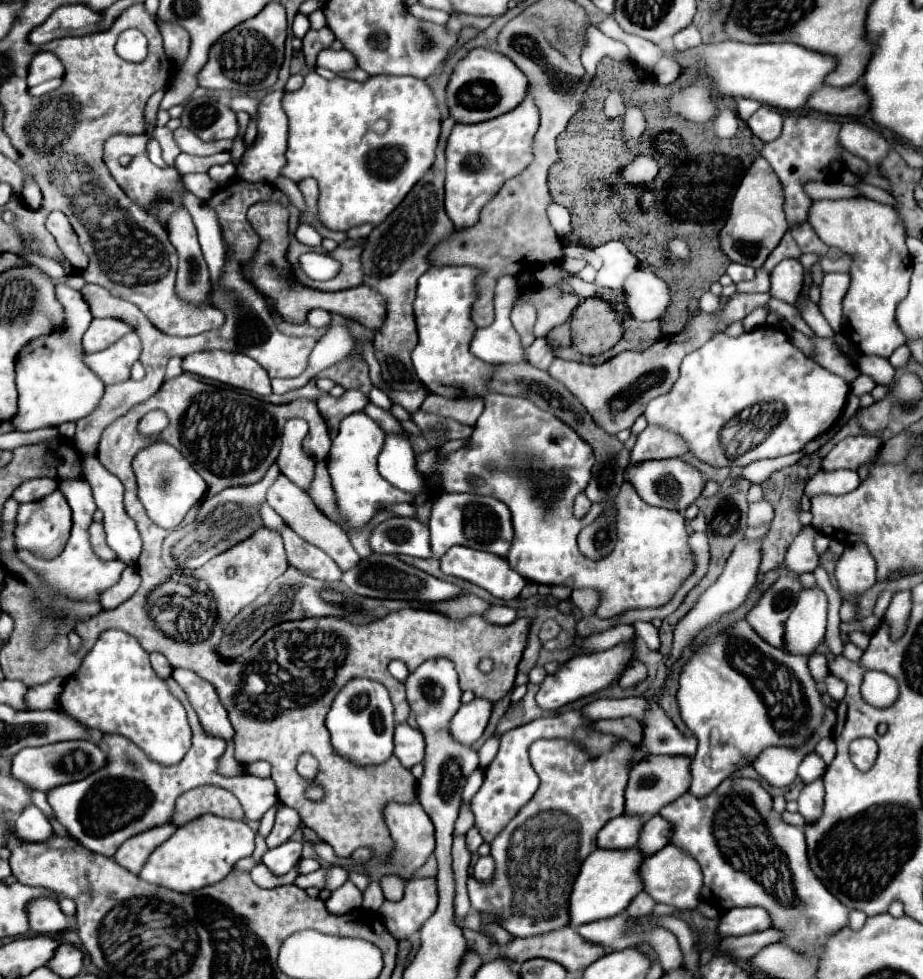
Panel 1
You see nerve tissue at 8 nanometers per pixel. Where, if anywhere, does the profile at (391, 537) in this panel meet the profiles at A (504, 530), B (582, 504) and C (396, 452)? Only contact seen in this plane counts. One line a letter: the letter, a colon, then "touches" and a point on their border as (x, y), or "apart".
A: touches (429, 540)
B: apart
C: touches (420, 520)

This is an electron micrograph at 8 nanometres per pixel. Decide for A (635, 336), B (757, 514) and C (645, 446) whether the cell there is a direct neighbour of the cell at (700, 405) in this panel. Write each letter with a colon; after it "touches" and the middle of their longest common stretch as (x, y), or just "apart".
A: apart
B: apart
C: touches (672, 431)

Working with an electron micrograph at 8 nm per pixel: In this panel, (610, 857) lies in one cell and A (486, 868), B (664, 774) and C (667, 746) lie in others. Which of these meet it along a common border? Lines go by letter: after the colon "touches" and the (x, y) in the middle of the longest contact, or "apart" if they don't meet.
A: apart
B: apart
C: apart

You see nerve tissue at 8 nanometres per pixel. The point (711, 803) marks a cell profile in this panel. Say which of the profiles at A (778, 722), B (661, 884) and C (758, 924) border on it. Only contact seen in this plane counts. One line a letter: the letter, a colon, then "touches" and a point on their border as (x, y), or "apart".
A: touches (708, 794)
B: touches (696, 861)
C: touches (753, 905)

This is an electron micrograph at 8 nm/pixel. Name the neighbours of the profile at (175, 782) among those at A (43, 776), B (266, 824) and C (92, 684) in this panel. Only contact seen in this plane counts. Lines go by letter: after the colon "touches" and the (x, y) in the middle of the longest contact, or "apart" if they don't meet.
A: touches (87, 775)
B: touches (268, 809)
C: touches (145, 751)

